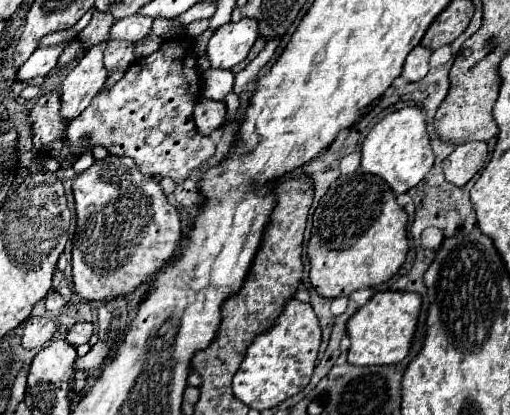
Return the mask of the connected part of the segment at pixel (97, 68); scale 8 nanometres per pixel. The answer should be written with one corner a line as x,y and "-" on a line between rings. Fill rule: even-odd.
109,42
91,46
83,58
77,60
61,86
61,116
69,122
79,116
91,102
91,98
103,88
107,70
103,66
103,52

